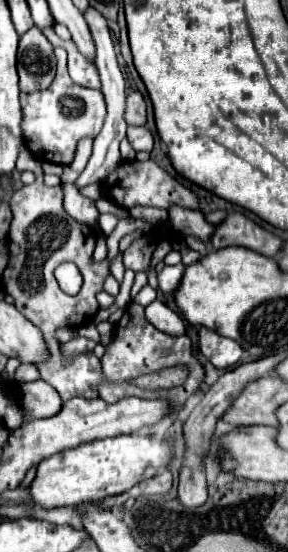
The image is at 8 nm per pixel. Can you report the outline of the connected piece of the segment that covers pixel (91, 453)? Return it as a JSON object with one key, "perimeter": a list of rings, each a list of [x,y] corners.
{"perimeter":[[[119,435],[83,443],[79,447],[55,453],[37,465],[37,475],[29,485],[33,501],[43,509],[77,507],[81,503],[101,501],[105,497],[123,493],[143,479],[153,477],[169,465],[173,455],[173,441],[155,439],[151,435]]]}

